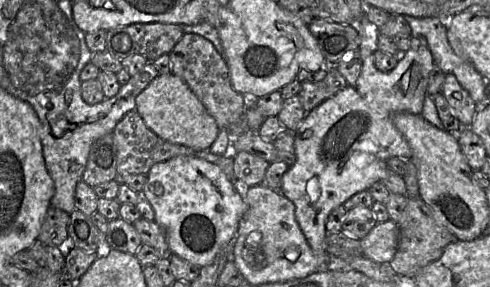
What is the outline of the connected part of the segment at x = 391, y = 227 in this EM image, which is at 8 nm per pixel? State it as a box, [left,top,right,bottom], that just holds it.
[360,220,399,263]

